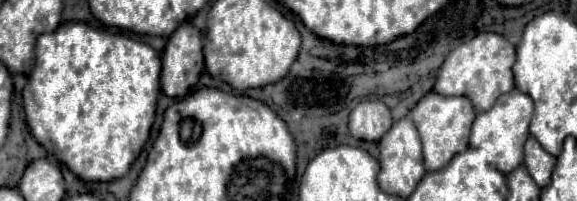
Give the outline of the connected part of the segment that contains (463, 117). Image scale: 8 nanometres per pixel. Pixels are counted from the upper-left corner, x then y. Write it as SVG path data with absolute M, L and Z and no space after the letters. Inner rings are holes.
M430 91L416 103L416 107L410 111L410 119L414 121L422 139L426 171L444 169L454 155L468 149L468 137L470 137L470 127L474 123L474 117L476 111L468 97L444 97Z

